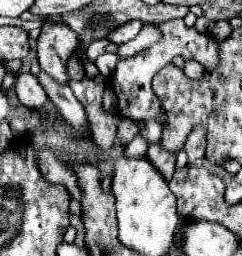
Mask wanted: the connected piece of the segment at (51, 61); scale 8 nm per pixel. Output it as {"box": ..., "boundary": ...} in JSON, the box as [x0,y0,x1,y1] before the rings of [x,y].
{"box":[38,22,76,84],"boundary":[[[48,22],[42,26],[42,34],[38,38],[38,62],[40,68],[50,74],[56,82],[66,84],[68,74],[64,74],[64,66],[68,58],[76,52],[76,34],[68,30],[66,24]]]}

